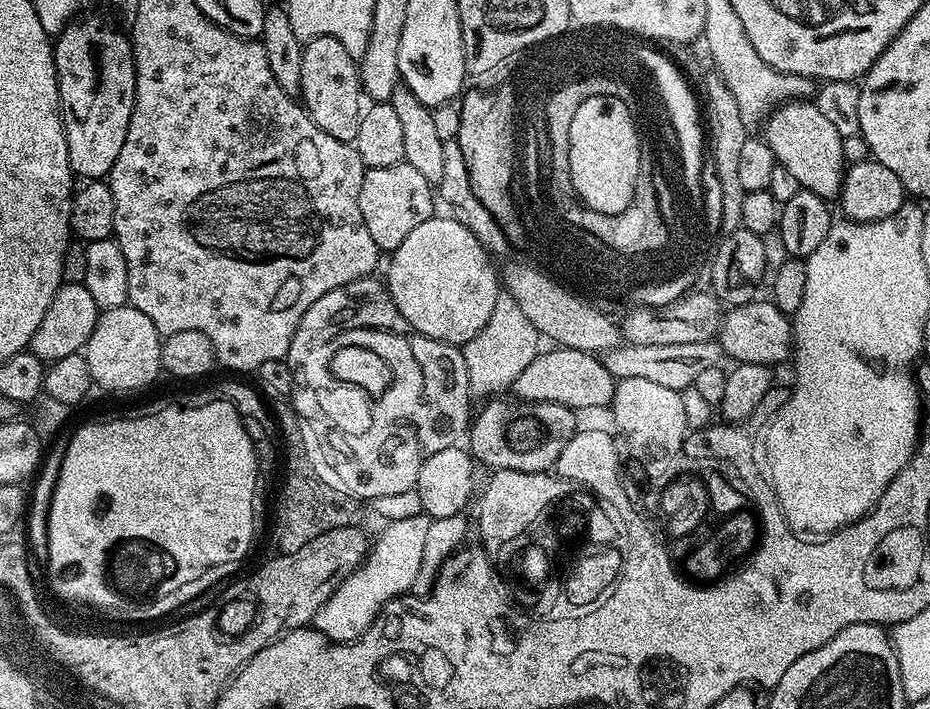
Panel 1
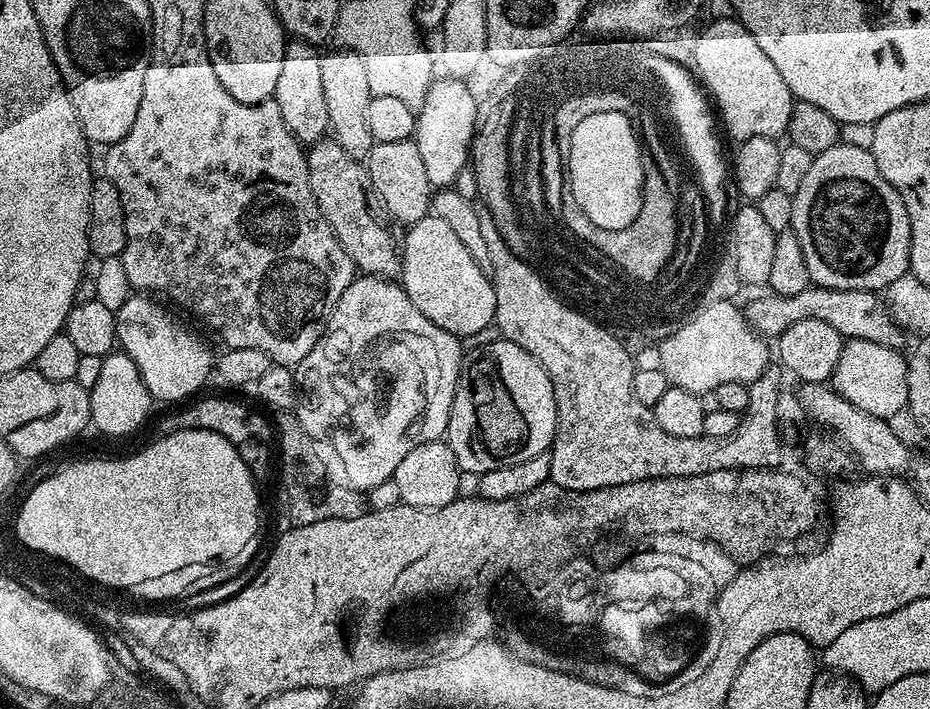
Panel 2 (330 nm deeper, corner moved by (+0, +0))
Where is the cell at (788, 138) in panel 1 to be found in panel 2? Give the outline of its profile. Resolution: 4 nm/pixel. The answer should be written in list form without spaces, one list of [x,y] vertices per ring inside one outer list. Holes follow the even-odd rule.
[[[731,19],[714,21],[697,38],[692,48],[692,56],[696,59],[695,75],[714,101],[718,116],[720,111],[724,128],[733,136],[733,141],[749,140],[755,136],[776,140],[788,130],[794,103],[792,91],[762,46],[754,42],[754,34],[750,34],[739,19]]]

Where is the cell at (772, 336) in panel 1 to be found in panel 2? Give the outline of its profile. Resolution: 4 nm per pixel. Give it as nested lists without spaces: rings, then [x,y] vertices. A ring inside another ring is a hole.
[[[848,340],[838,358],[838,366],[830,383],[835,392],[842,394],[846,402],[858,406],[858,410],[866,410],[866,414],[874,414],[874,418],[892,422],[908,406],[907,365],[903,351],[887,348],[878,342]]]

